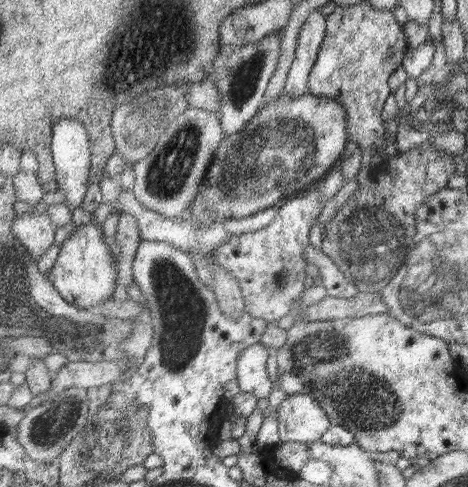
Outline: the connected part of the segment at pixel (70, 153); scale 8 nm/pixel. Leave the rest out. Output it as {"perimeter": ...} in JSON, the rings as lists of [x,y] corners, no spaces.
{"perimeter":[[[62,119],[53,125],[53,135],[51,136],[51,162],[52,169],[55,171],[58,191],[65,196],[65,204],[70,208],[82,207],[88,195],[88,187],[94,183],[93,174],[90,169],[92,166],[92,151],[90,150],[90,135],[88,129],[75,119]]]}

